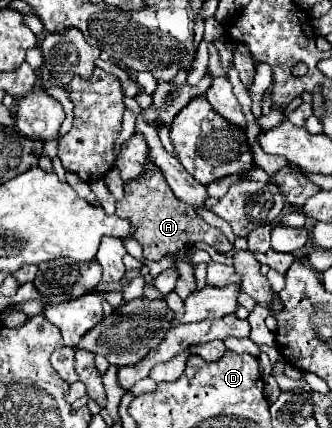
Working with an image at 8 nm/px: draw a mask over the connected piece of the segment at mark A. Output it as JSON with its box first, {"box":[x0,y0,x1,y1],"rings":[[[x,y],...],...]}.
{"box":[116,156,232,262],"rings":[[[146,156],[144,174],[124,184],[124,198],[116,202],[116,216],[126,218],[132,222],[132,226],[136,226],[136,240],[142,244],[144,258],[150,262],[158,262],[166,254],[172,254],[182,248],[190,248],[196,242],[206,242],[212,248],[220,248],[220,250],[232,248],[232,244],[218,228],[212,228],[198,216],[194,208],[188,208],[188,204],[176,200],[160,168],[150,160],[150,156]]]}

